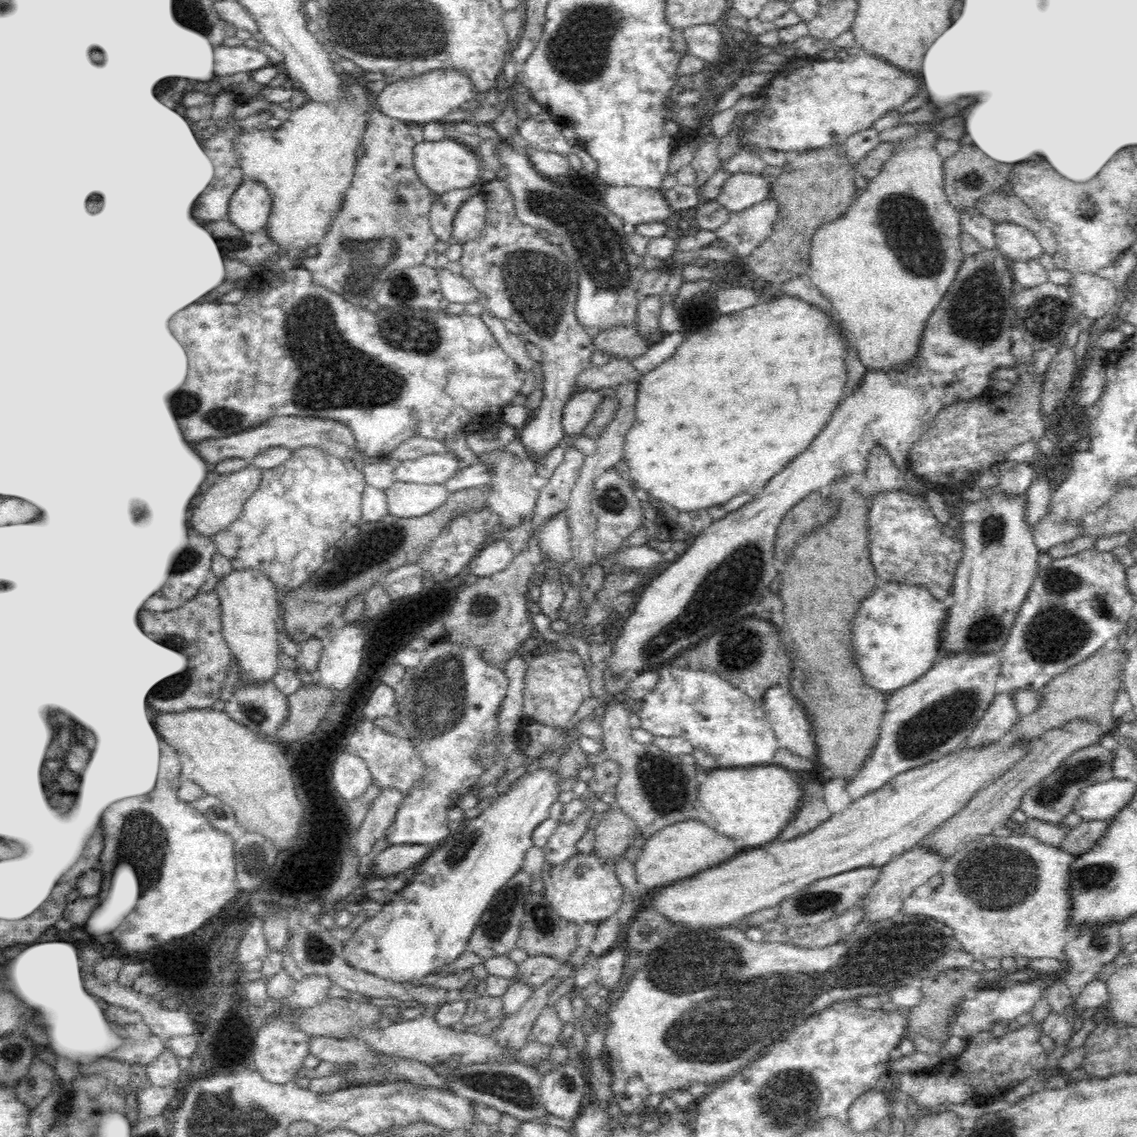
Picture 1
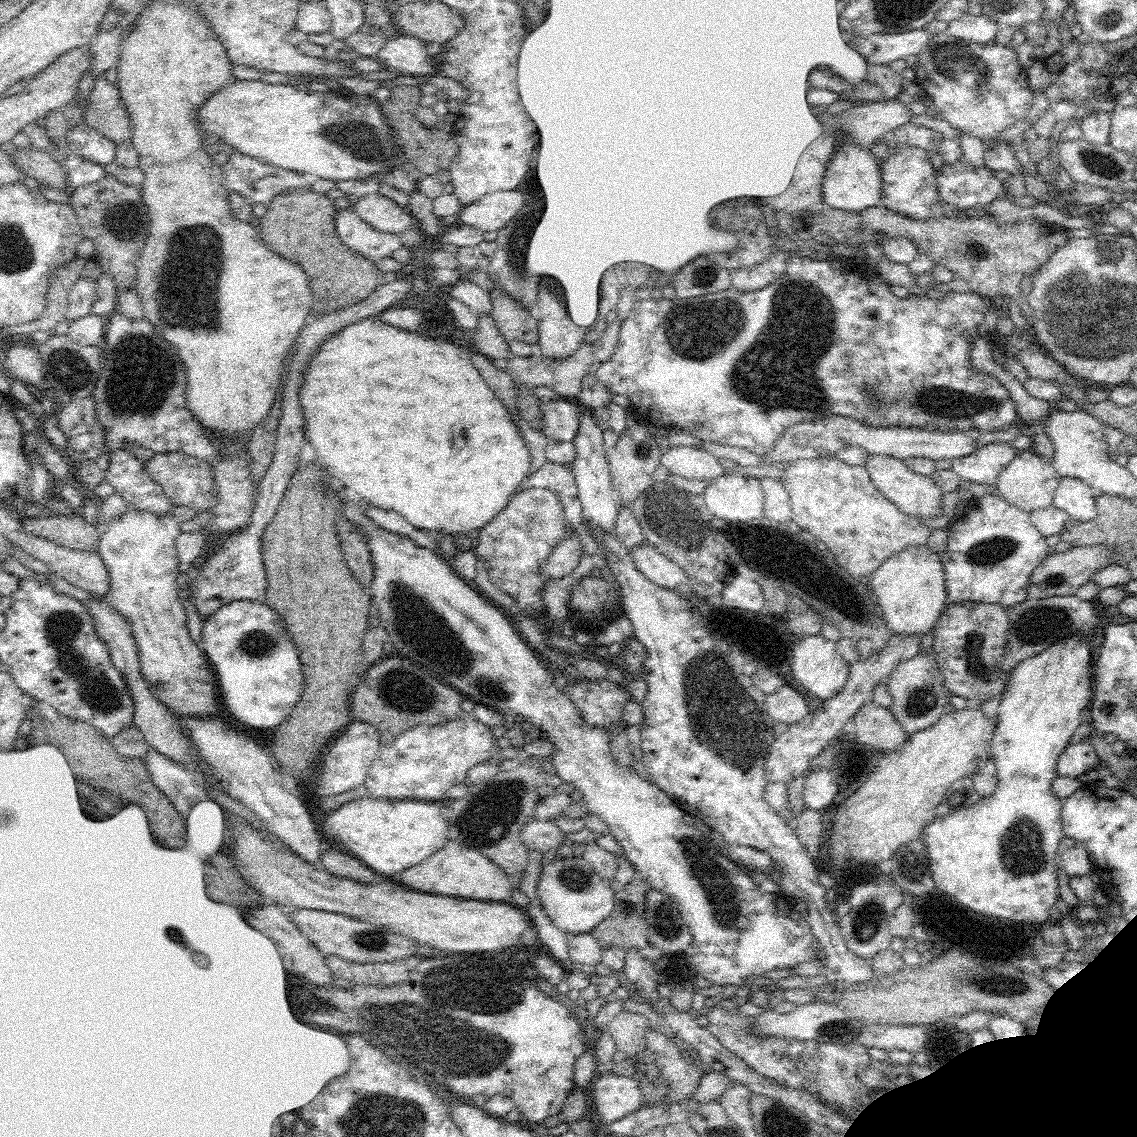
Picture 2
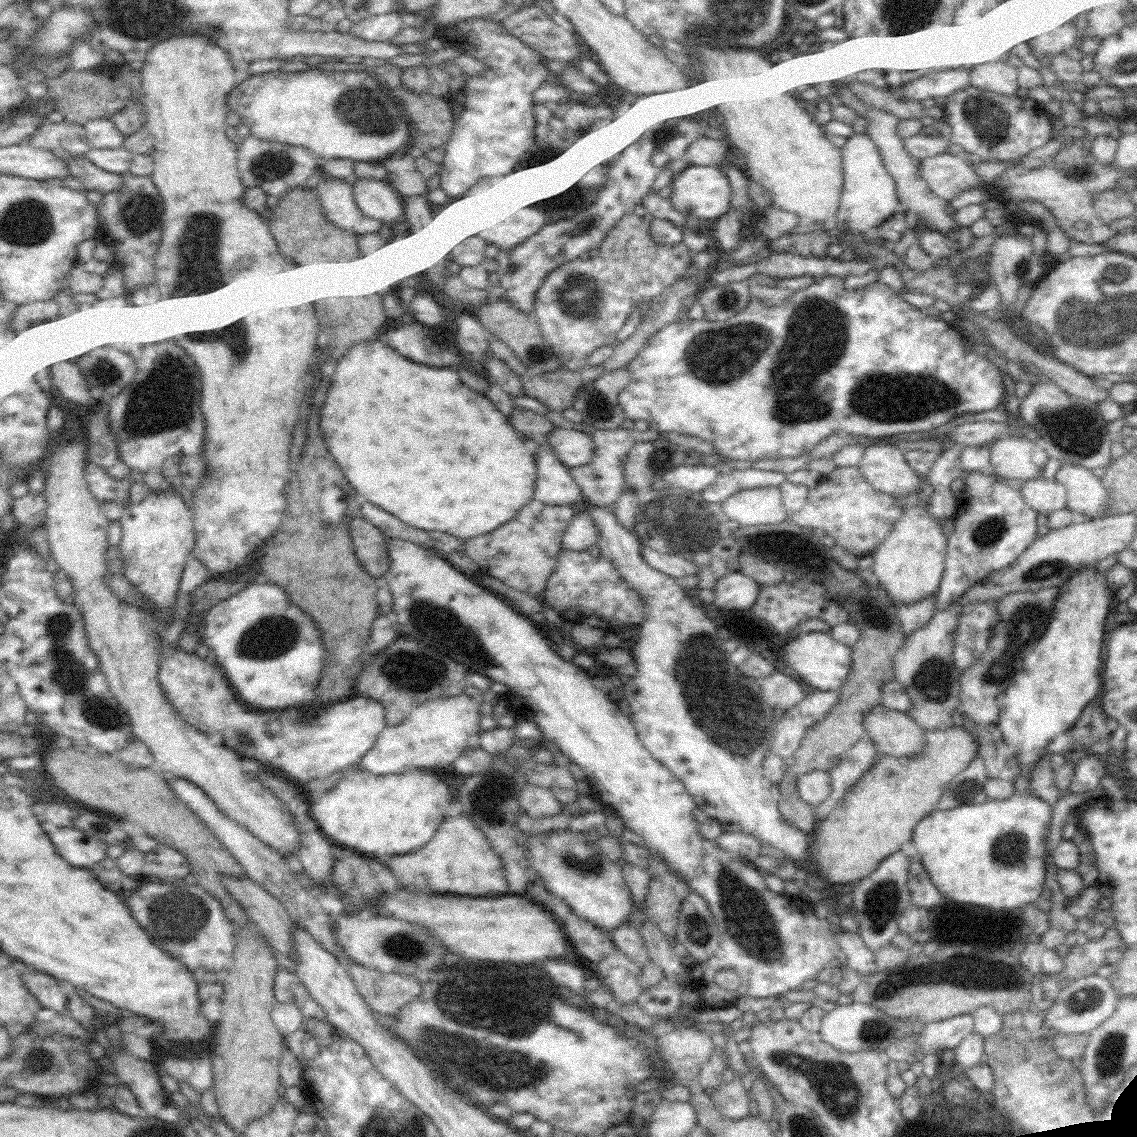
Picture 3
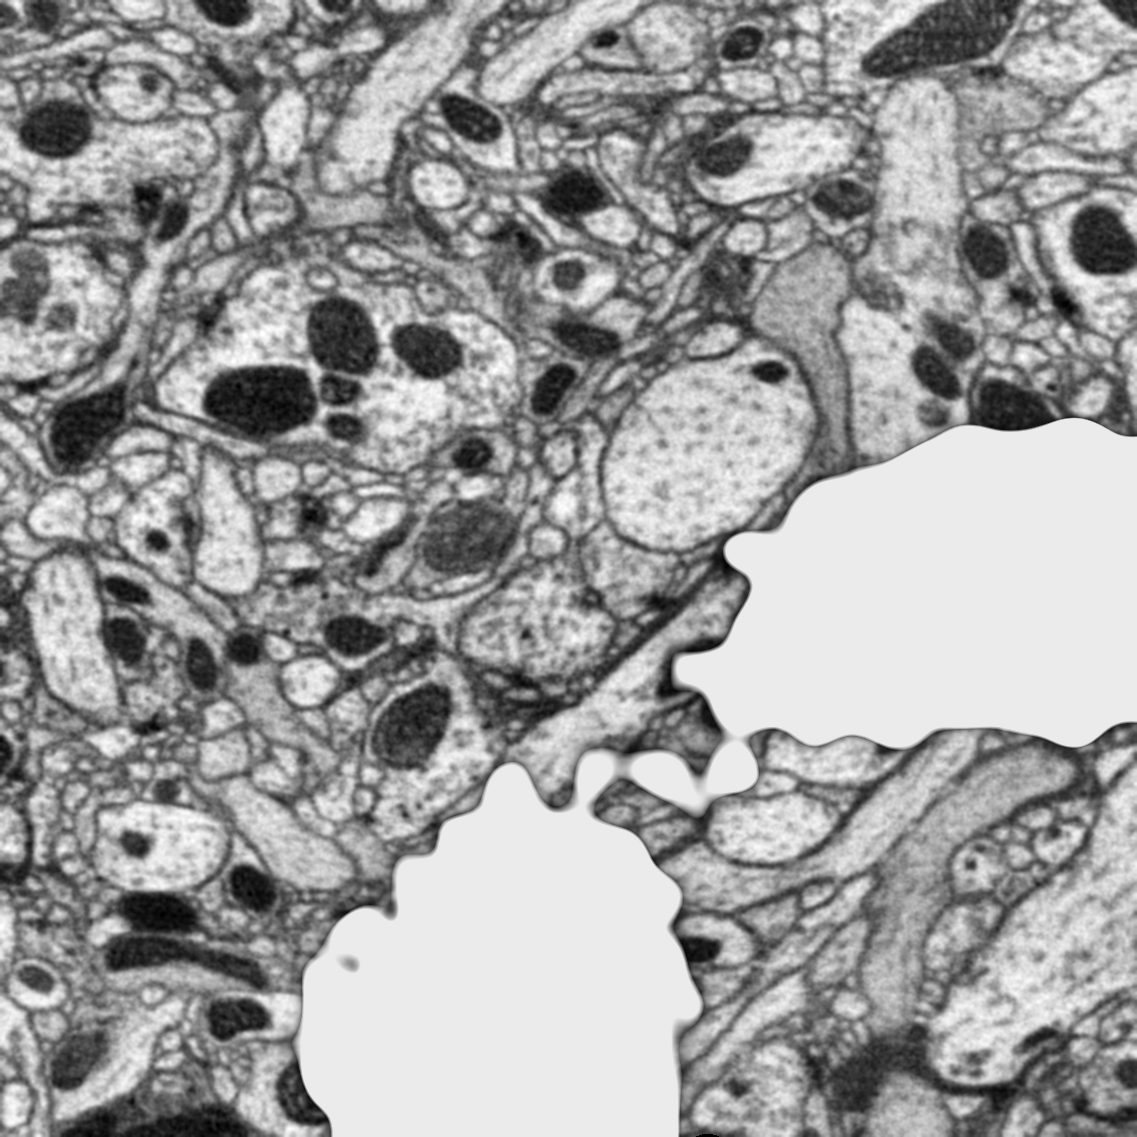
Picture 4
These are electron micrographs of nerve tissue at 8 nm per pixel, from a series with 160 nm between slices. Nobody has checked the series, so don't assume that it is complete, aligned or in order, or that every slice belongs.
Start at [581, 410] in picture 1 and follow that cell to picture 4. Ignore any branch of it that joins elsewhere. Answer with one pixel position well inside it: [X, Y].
[560, 452]

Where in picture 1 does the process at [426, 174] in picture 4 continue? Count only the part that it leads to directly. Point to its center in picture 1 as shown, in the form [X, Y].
[444, 166]

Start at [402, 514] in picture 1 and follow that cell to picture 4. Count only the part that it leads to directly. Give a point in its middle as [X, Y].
[374, 519]

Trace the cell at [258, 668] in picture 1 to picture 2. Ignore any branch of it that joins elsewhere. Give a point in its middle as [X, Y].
[910, 590]

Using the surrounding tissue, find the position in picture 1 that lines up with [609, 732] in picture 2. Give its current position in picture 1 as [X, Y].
[548, 709]

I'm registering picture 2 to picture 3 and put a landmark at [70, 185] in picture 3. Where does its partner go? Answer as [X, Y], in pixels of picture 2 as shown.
[51, 196]

